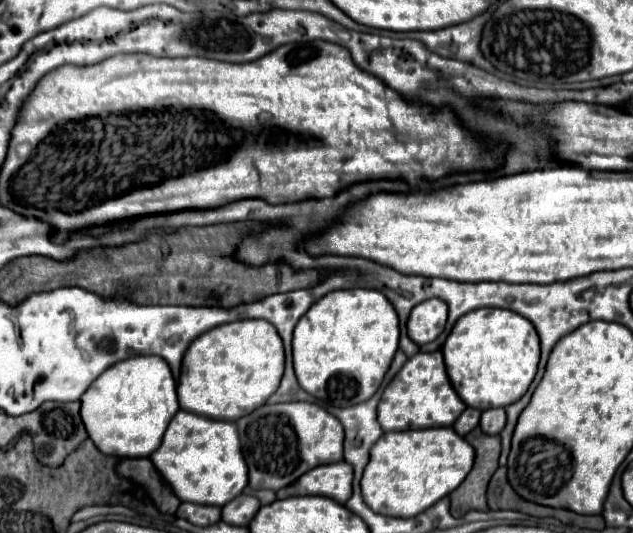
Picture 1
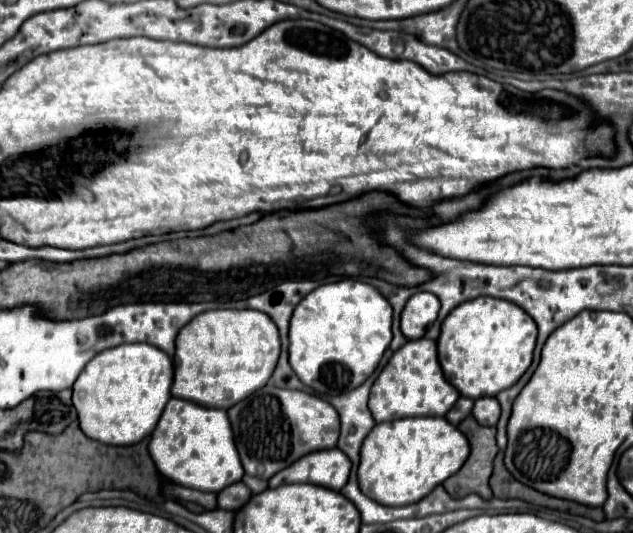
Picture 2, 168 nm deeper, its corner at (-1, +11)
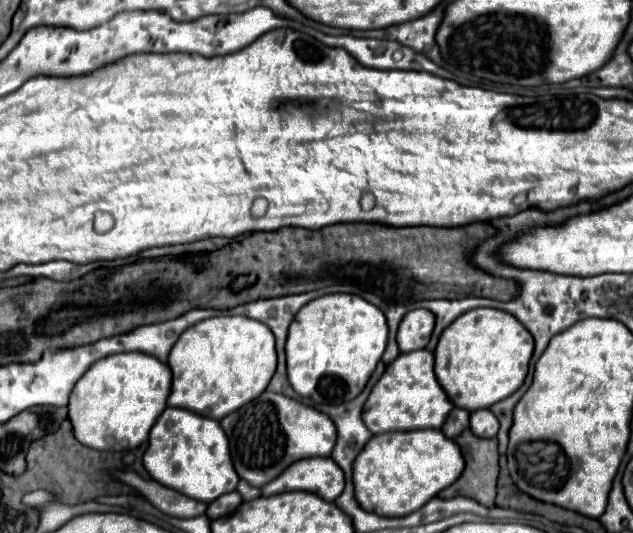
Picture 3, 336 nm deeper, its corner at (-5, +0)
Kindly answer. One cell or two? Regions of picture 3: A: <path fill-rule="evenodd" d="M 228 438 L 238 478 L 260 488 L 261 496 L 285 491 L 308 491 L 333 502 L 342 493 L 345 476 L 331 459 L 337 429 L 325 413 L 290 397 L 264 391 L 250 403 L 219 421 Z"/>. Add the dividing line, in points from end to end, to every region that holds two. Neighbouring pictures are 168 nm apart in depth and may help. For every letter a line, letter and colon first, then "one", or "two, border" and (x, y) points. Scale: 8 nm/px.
A: two, border (329, 457), (306, 457), (294, 461), (260, 488)

